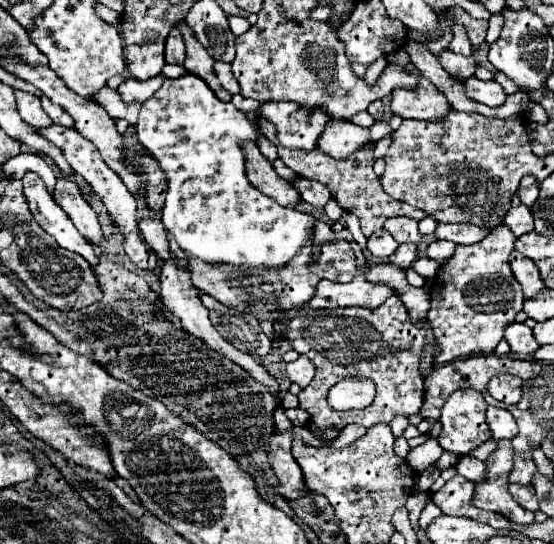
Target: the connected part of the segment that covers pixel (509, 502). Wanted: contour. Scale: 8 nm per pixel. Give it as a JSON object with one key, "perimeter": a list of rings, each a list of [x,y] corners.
{"perimeter":[[[500,440],[496,450],[484,462],[486,472],[484,472],[484,478],[480,482],[476,482],[472,504],[476,504],[476,508],[480,508],[480,510],[498,512],[512,522],[532,524],[534,514],[524,512],[524,508],[508,492],[508,474],[514,468],[512,454],[514,454],[512,442]]]}

